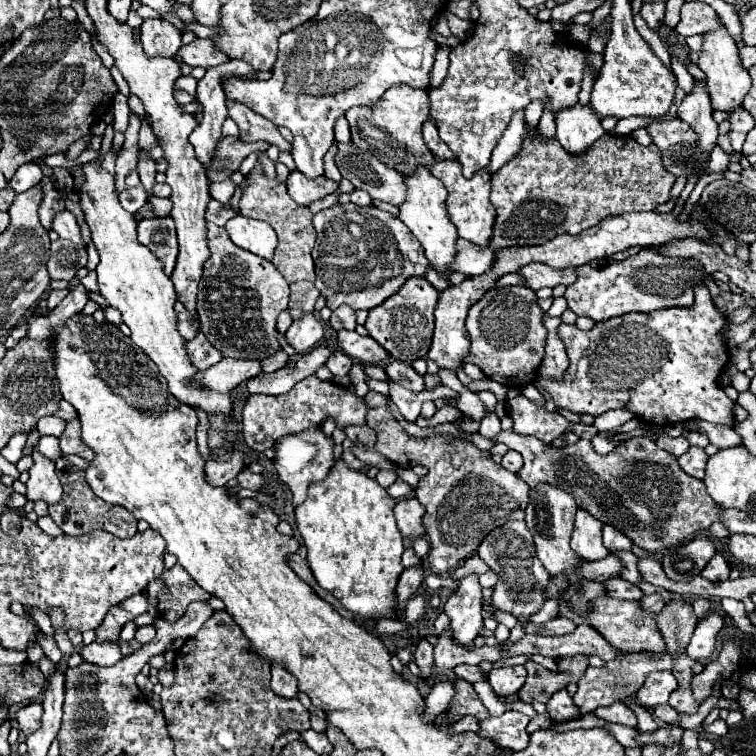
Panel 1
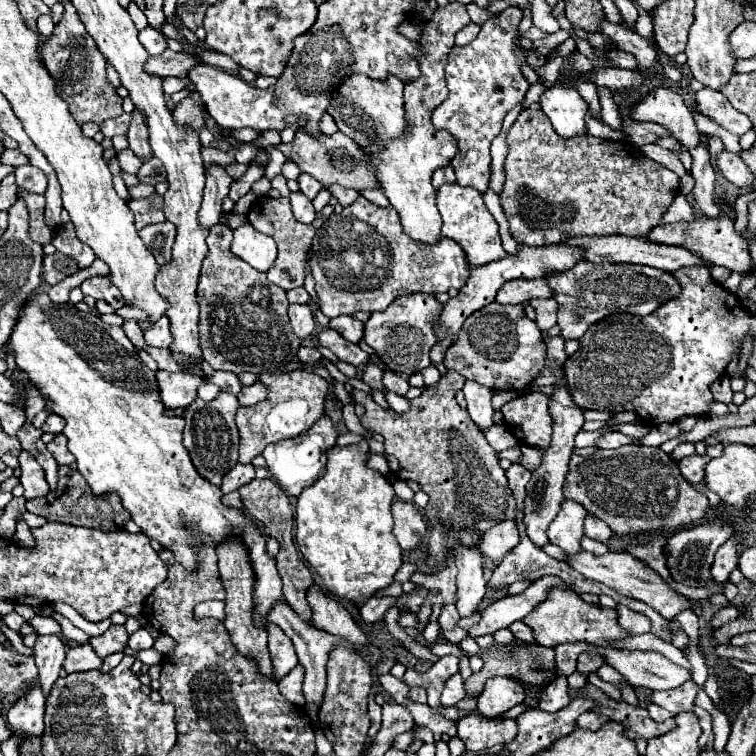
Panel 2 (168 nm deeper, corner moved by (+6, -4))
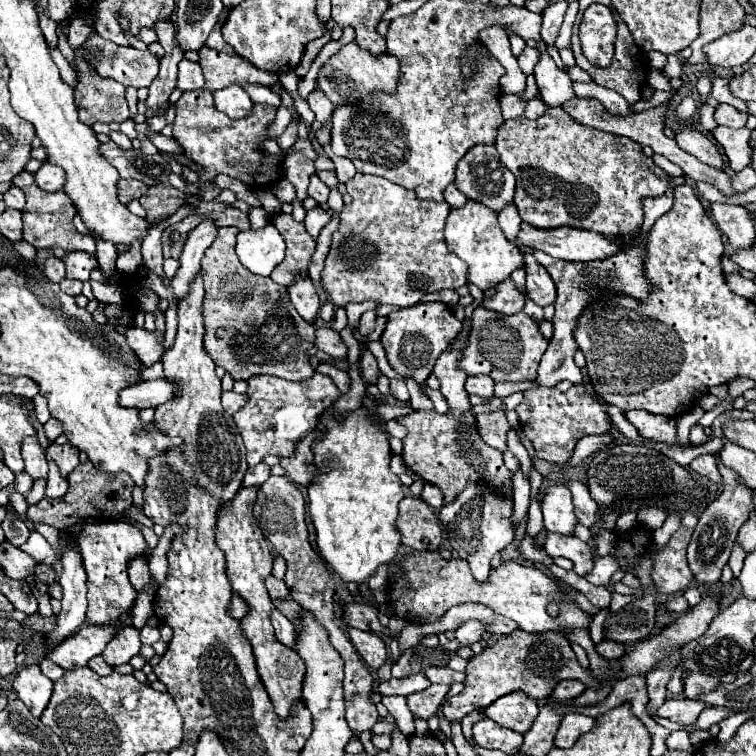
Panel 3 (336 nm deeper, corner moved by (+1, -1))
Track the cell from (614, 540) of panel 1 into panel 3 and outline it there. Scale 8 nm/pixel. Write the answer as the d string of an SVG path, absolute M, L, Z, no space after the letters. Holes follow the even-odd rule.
M573 480L567 484L571 494L573 494L573 506L575 506L575 514L577 514L577 520L587 526L587 528L593 528L595 522L597 522L597 512L599 512L599 506L597 502L591 498L591 492L589 488L579 482L579 480Z

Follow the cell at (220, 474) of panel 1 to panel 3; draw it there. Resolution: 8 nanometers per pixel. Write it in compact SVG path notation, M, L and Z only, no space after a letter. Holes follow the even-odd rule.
M261 462L261 464L257 464L257 466L247 468L243 486L261 486L263 482L267 482L269 476L271 476L271 468L269 468L265 462Z

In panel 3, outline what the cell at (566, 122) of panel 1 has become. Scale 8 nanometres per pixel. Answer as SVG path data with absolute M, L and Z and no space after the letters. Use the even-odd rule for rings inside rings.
M541 40L537 44L539 62L535 64L535 80L541 92L541 98L549 106L561 106L565 100L575 98L571 88L571 78L555 64L555 60L547 52L547 44Z

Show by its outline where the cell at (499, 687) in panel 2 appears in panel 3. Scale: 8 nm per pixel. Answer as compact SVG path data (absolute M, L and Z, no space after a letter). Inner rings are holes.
M521 692L503 696L495 700L489 708L485 708L487 718L497 722L499 726L505 726L521 734L525 734L531 728L537 714L539 714L537 702L527 700L527 696L521 696Z

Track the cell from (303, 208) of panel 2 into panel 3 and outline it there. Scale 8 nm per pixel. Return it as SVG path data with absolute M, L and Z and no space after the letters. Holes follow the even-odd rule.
M319 206L307 212L305 228L307 228L307 232L311 234L311 238L313 238L313 240L317 240L317 238L319 238L319 232L323 230L323 226L325 226L329 220L331 220L331 214L329 214L329 212L325 212L325 210L323 210L323 208L319 208Z

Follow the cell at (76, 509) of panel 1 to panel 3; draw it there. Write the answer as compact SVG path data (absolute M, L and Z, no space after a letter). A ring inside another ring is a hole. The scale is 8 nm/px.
M83 462L79 464L71 474L69 474L69 492L61 500L51 500L43 498L39 504L29 506L27 518L37 524L49 524L57 530L63 530L65 526L77 524L83 518L95 518L99 522L103 520L119 520L123 518L123 512L133 504L131 492L133 492L135 482L131 480L129 474L117 472L117 474L107 474L99 470L93 462Z

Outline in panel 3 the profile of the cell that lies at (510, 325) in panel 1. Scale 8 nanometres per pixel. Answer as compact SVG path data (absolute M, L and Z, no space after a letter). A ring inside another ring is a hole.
M477 306L471 314L471 324L473 330L461 360L461 368L469 376L489 374L495 382L525 382L537 378L537 368L547 350L547 340L541 336L535 320L525 312L501 316L499 312L489 312L487 308Z

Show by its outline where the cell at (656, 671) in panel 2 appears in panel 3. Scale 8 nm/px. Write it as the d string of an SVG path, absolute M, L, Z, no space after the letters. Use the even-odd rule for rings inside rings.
M695 674L693 676L685 676L685 698L695 700L701 694L713 692L713 688L717 688L721 682L715 676L707 676L707 674Z

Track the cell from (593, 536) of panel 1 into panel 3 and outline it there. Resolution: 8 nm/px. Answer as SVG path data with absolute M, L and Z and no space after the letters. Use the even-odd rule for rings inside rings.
M565 484L549 486L541 498L541 510L545 518L545 528L557 534L573 536L573 528L577 524L573 502L569 496L569 488Z

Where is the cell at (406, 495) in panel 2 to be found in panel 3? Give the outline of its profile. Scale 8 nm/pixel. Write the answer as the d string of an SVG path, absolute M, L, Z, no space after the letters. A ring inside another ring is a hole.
M425 484L425 486L423 486L421 500L425 500L425 502L427 502L431 508L435 508L435 510L439 510L441 506L445 506L445 500L443 500L441 490L439 490L437 486L433 486L433 484Z

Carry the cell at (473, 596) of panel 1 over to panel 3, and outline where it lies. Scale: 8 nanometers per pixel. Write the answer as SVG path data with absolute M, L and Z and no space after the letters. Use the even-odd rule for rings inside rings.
M469 482L467 488L447 506L439 510L439 520L449 532L449 544L451 548L469 562L469 568L475 576L475 580L485 582L489 576L489 562L493 554L501 552L515 536L515 526L511 520L513 514L513 498L501 496L495 488L489 488L485 484Z

